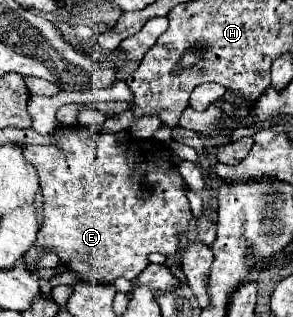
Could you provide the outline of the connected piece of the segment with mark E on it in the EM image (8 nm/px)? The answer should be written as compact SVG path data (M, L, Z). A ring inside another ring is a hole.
M76 126L64 128L62 134L56 136L58 144L24 148L26 160L40 174L44 196L44 222L36 244L46 250L54 250L60 256L60 262L68 270L76 272L84 282L112 284L120 276L134 280L150 264L148 254L160 252L164 256L174 256L178 252L180 238L194 218L178 166L160 160L154 144L142 144L134 138L128 140L130 142L118 144L116 134L90 136L82 126ZM140 188L154 188L154 194L140 200L136 194Z

